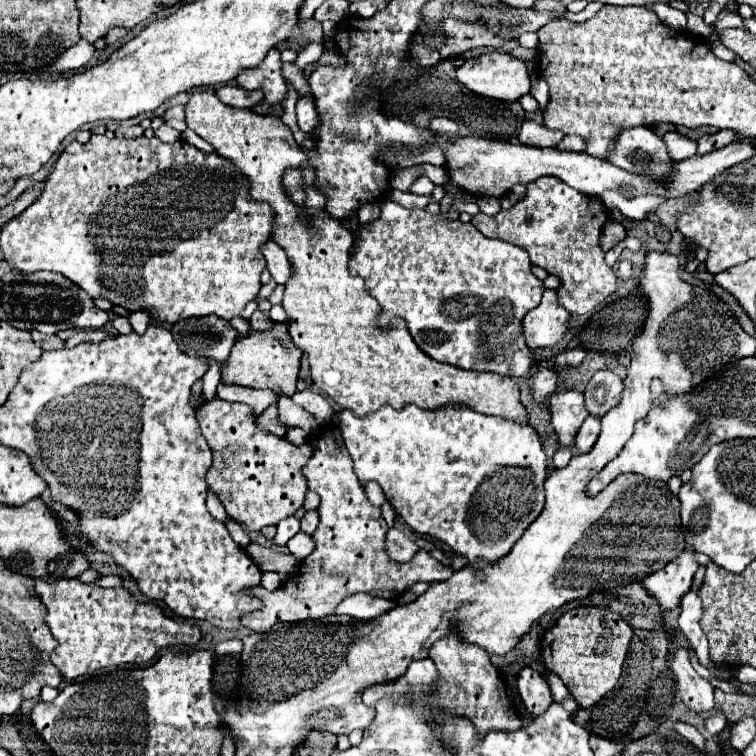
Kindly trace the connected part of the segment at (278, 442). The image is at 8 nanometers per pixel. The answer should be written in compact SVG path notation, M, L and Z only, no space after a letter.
M214 398L212 402L196 408L196 418L200 424L200 430L214 454L212 468L208 470L208 488L220 498L220 502L226 508L226 514L244 524L248 530L260 530L268 524L278 524L280 520L292 516L304 502L304 494L308 490L306 478L302 476L302 466L312 456L312 446L294 446L286 438L278 438L272 434L264 434L258 430L256 420L252 418L252 410L246 404L236 402L224 402L220 398Z

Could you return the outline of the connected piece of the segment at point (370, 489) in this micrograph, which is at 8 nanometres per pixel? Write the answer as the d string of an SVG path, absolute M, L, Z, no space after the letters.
M366 482L366 484L364 484L364 490L366 490L368 500L370 500L374 506L382 506L382 504L386 502L386 498L384 498L382 488L378 486L378 482Z

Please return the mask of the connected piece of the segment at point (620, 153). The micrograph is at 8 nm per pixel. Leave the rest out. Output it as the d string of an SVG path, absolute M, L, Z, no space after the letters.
M630 128L614 138L614 146L606 160L618 168L636 174L666 174L672 170L672 160L666 154L662 138L650 128Z

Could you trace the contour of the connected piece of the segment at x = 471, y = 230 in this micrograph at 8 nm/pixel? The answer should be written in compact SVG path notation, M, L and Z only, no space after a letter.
M386 200L382 204L382 216L360 228L360 232L356 234L356 246L354 252L350 256L350 274L360 274L366 280L366 288L368 292L378 300L380 304L380 316L376 320L376 324L380 328L390 328L394 318L402 318L406 320L408 332L412 334L414 342L420 346L420 350L424 354L428 354L430 358L438 360L438 362L446 362L446 364L454 364L458 368L466 368L466 370L486 370L486 372L498 372L498 374L506 374L506 376L526 376L532 364L532 352L524 342L522 336L522 318L526 312L530 312L532 308L536 308L540 304L544 286L542 280L538 280L532 272L530 272L530 260L526 250L508 244L504 240L498 238L486 238L482 236L472 224L462 224L458 220L448 220L442 214L430 214L426 212L426 208L404 208L392 200Z

